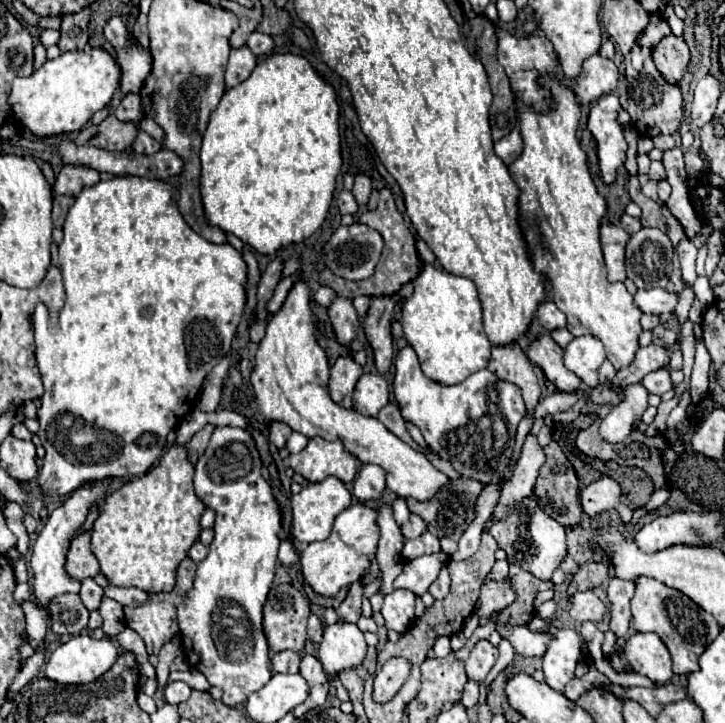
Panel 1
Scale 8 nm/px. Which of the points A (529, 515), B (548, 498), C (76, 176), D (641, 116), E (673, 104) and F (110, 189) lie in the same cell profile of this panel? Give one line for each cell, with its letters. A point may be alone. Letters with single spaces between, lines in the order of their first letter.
A
B
C
D E
F

